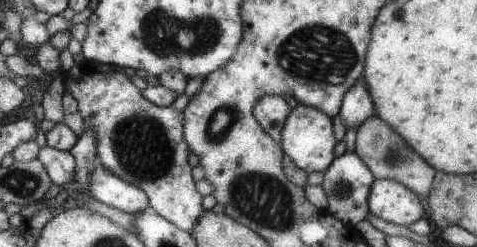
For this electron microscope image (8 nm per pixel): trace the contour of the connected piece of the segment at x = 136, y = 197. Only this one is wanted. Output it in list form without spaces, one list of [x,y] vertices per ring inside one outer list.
[[[99,163],[91,173],[89,189],[99,202],[126,213],[135,214],[150,209],[145,191],[125,181],[103,163]]]

